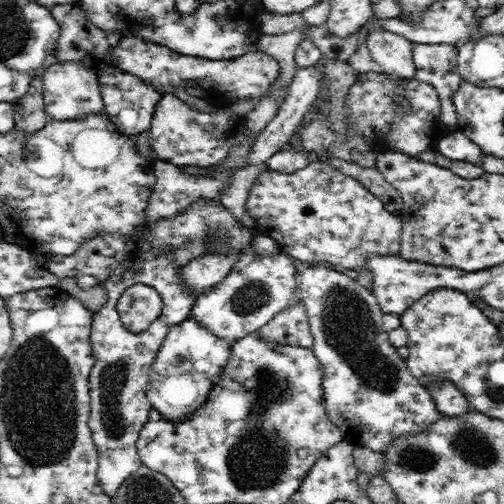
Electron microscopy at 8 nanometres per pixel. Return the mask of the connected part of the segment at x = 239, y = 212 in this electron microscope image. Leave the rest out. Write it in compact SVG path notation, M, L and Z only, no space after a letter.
M262 163L259 165L246 165L236 169L232 174L232 178L230 178L230 184L222 190L222 196L220 196L220 203L231 211L234 218L237 218L254 233L256 233L257 224L248 214L245 204L250 194L250 188L256 182L258 174L267 168L267 163Z

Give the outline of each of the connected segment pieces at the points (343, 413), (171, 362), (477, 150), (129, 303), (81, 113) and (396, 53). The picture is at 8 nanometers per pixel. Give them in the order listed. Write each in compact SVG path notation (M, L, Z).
M326 264L309 266L298 279L299 298L305 305L310 334L314 336L311 347L324 372L322 384L326 414L342 431L346 441L355 447L366 445L381 453L394 439L427 430L428 425L442 416L424 384L409 371L407 361L388 342L388 334L382 325L382 309L370 289Z
M189 317L174 326L167 333L149 372L147 398L152 409L170 421L194 413L207 402L212 386L222 378L230 354L232 346L210 333L196 318Z
M455 129L437 139L437 148L446 158L481 165L484 151L462 132Z
M140 283L126 289L116 305L120 321L134 334L146 331L162 308L163 301L157 290Z
M70 61L52 64L44 71L41 85L43 87L43 101L49 118L69 121L105 110L96 73L86 64Z
M372 29L365 40L382 72L401 79L414 78L412 43L406 37L386 29Z

